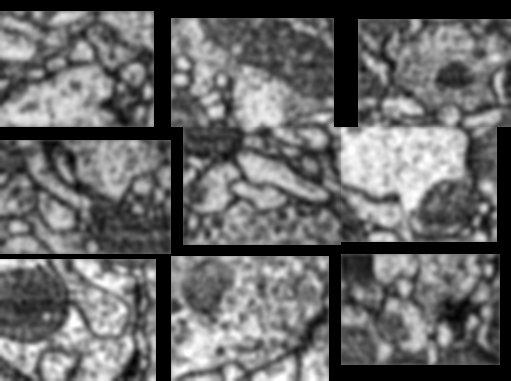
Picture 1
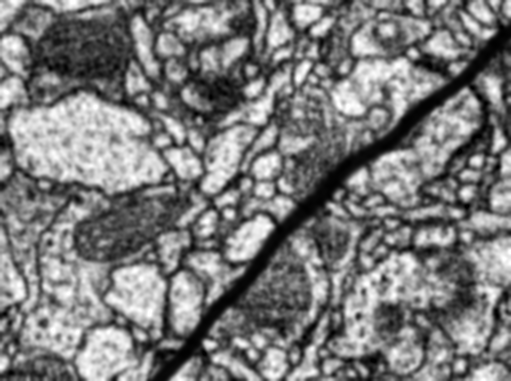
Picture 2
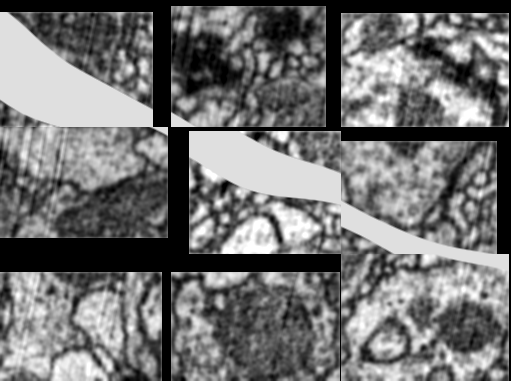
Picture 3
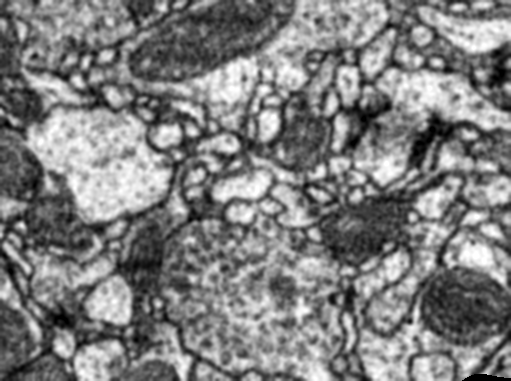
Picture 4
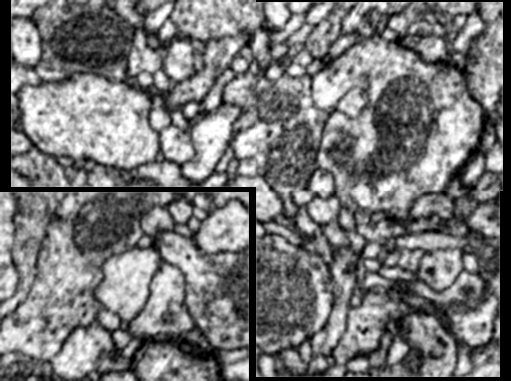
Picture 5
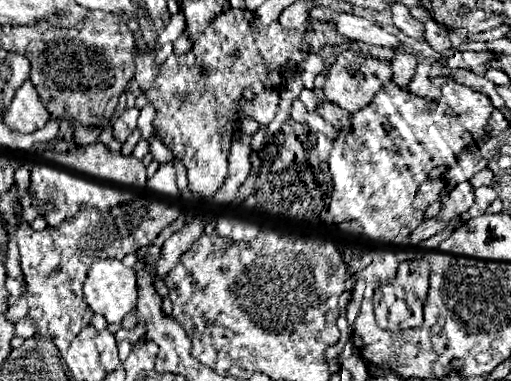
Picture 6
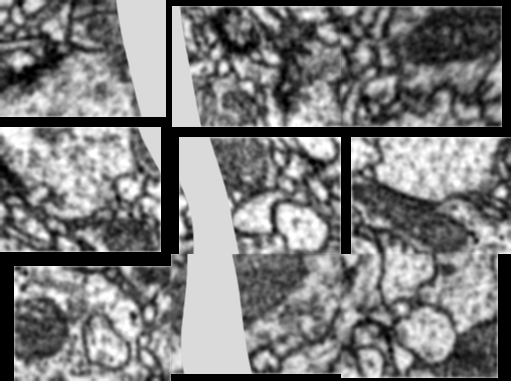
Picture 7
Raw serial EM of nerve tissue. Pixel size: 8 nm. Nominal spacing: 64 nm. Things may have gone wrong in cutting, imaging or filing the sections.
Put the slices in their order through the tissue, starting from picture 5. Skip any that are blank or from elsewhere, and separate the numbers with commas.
5, 2, 3, 7, 6, 1, 4

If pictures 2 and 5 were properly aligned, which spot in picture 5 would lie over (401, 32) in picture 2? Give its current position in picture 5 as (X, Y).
(382, 17)

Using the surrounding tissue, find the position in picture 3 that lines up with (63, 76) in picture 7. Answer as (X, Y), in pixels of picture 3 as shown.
(416, 73)

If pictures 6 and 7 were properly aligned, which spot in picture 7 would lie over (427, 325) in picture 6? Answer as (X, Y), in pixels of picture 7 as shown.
(84, 361)

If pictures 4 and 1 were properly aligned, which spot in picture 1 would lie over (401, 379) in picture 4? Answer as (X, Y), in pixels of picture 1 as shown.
(90, 376)

